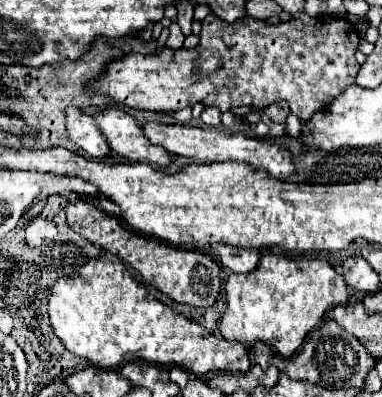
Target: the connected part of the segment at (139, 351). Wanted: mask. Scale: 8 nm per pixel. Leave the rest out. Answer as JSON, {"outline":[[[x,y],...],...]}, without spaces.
{"outline":[[[111,253],[89,259],[85,265],[79,267],[79,273],[75,277],[61,277],[51,289],[47,309],[49,309],[49,319],[53,325],[53,331],[61,339],[61,343],[71,353],[75,353],[79,357],[87,357],[93,365],[103,367],[103,369],[113,369],[117,365],[125,365],[131,361],[147,361],[147,363],[169,365],[169,367],[179,365],[181,369],[199,377],[209,371],[245,373],[251,367],[249,355],[247,355],[247,349],[243,343],[219,339],[203,325],[199,325],[183,315],[175,315],[171,311],[171,307],[167,307],[159,299],[151,297],[131,277],[131,273],[121,263],[121,259],[117,259]]]}

